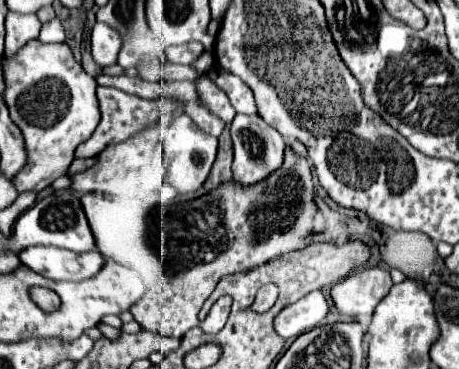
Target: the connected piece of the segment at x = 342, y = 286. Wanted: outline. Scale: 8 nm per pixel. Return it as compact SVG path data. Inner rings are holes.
M367 268L333 284L331 298L341 314L353 316L367 326L375 306L389 294L391 286L393 280L387 270Z

